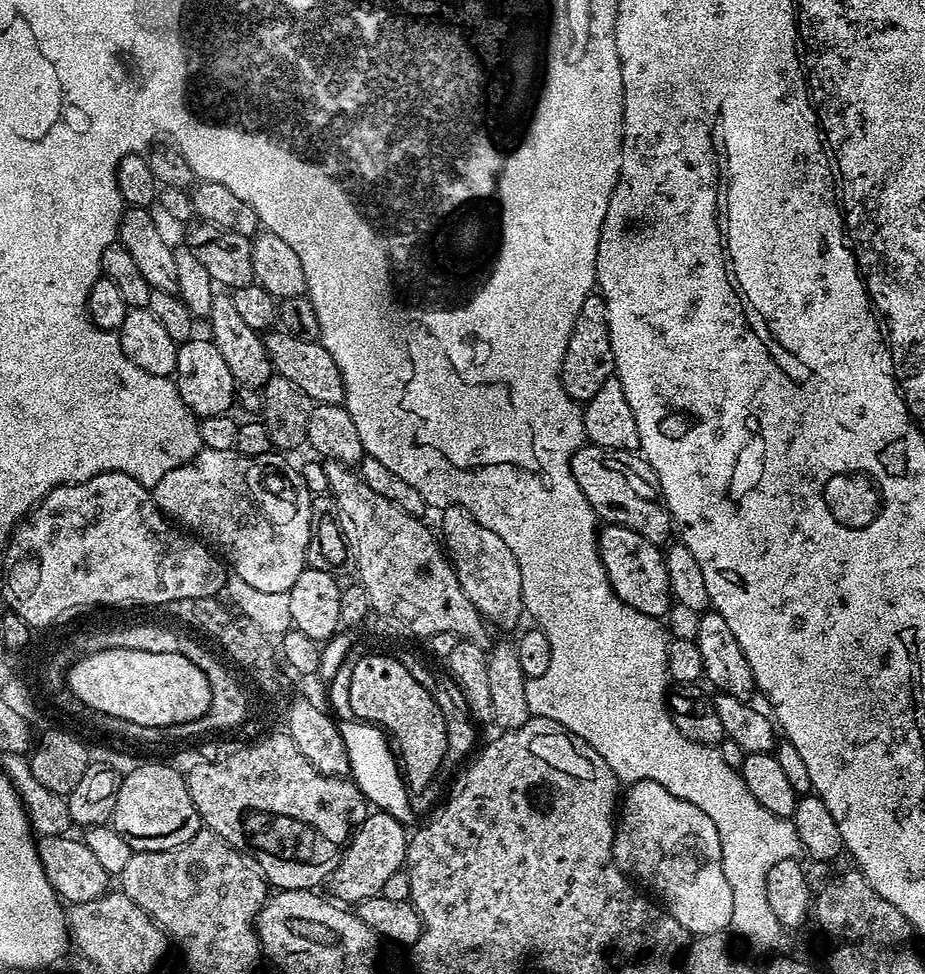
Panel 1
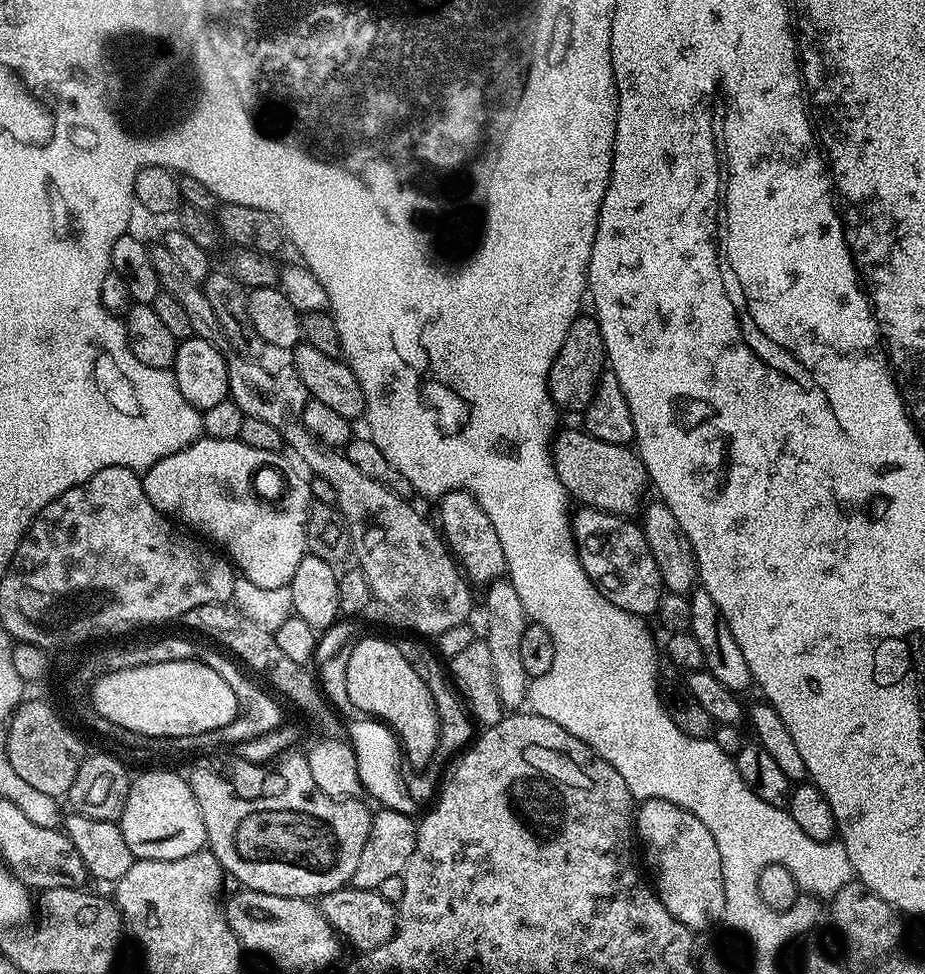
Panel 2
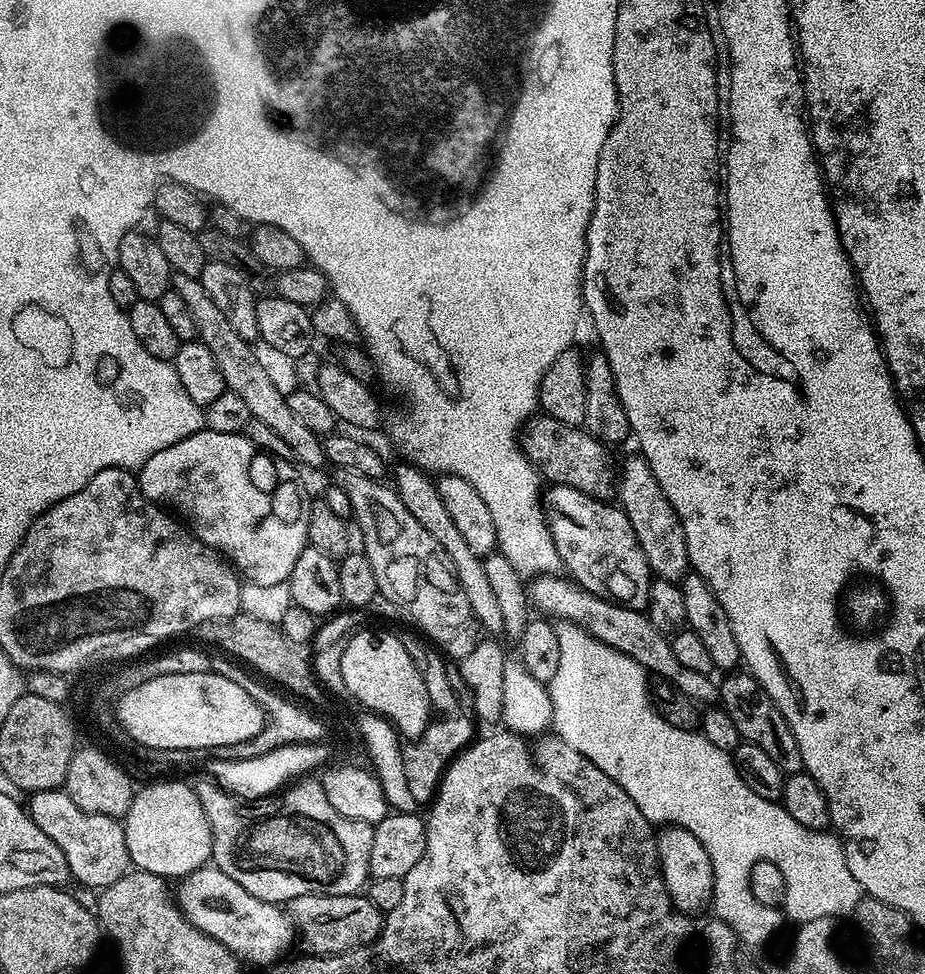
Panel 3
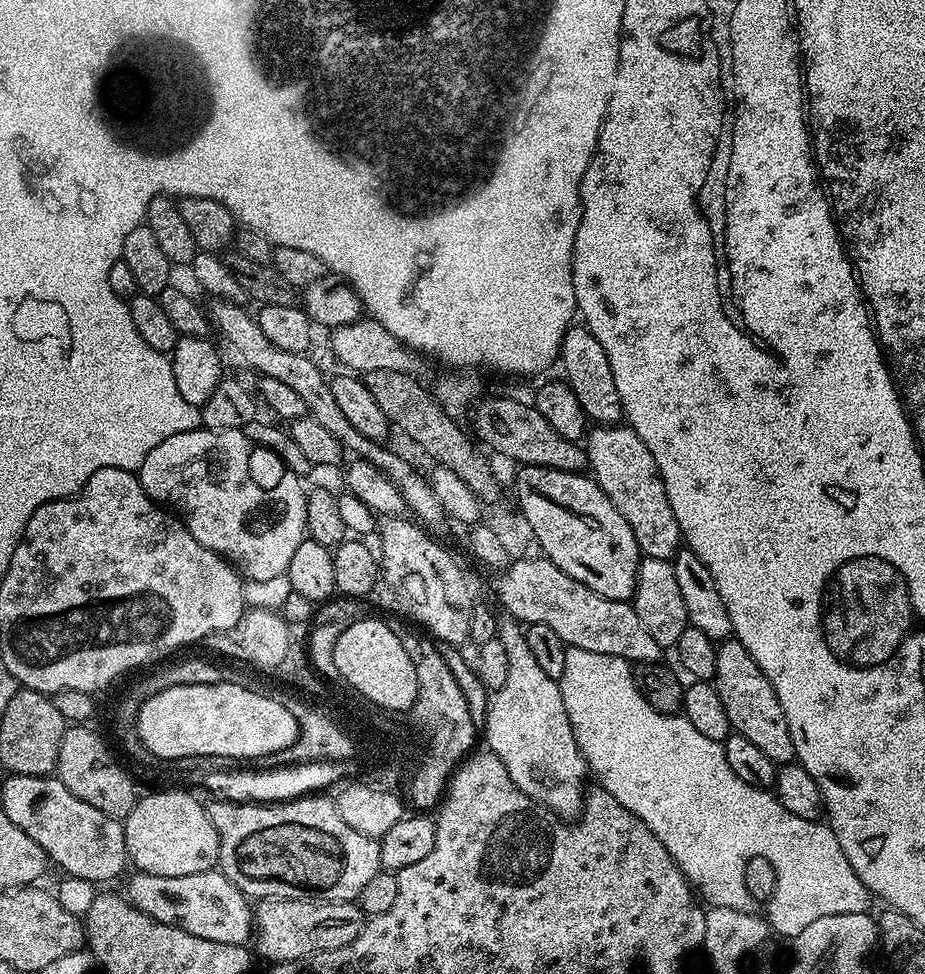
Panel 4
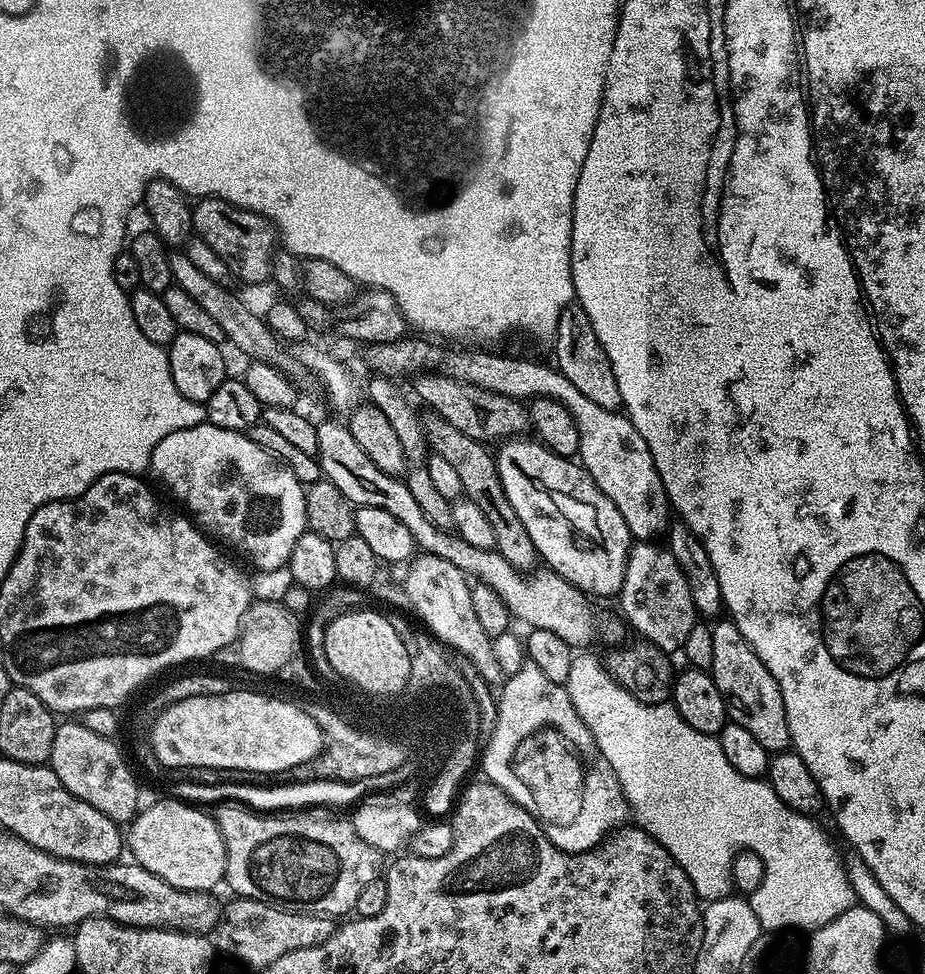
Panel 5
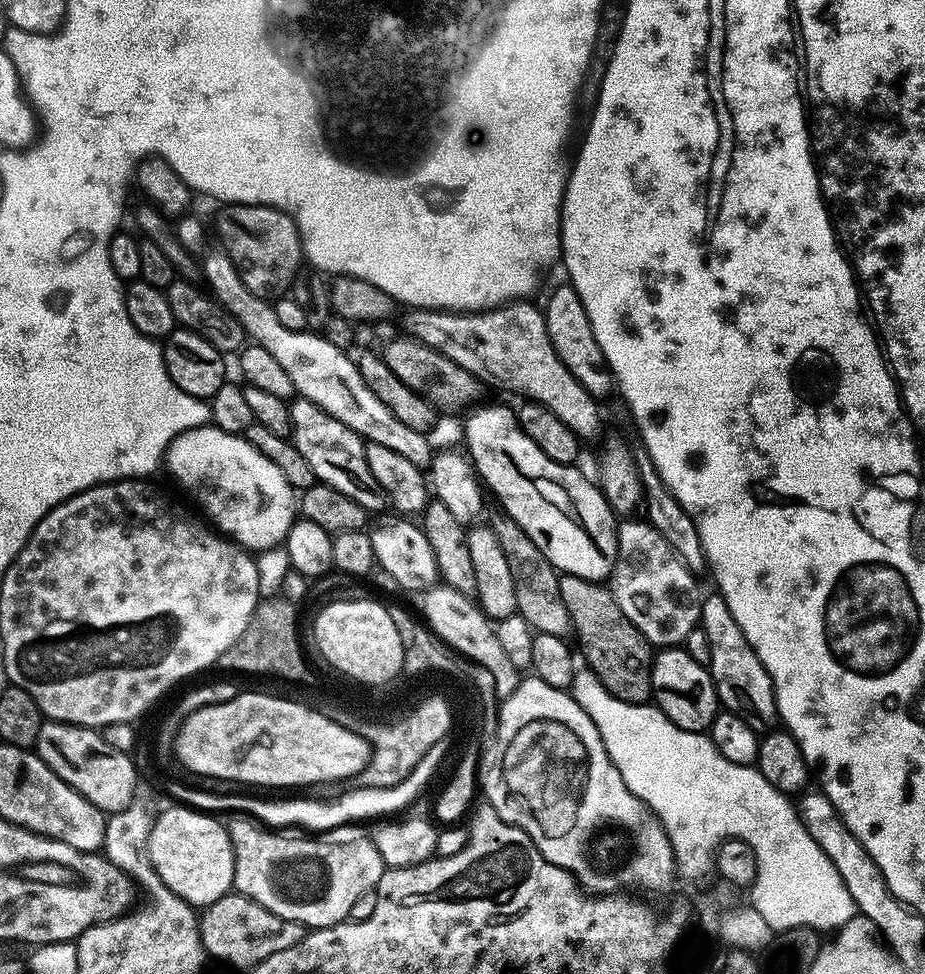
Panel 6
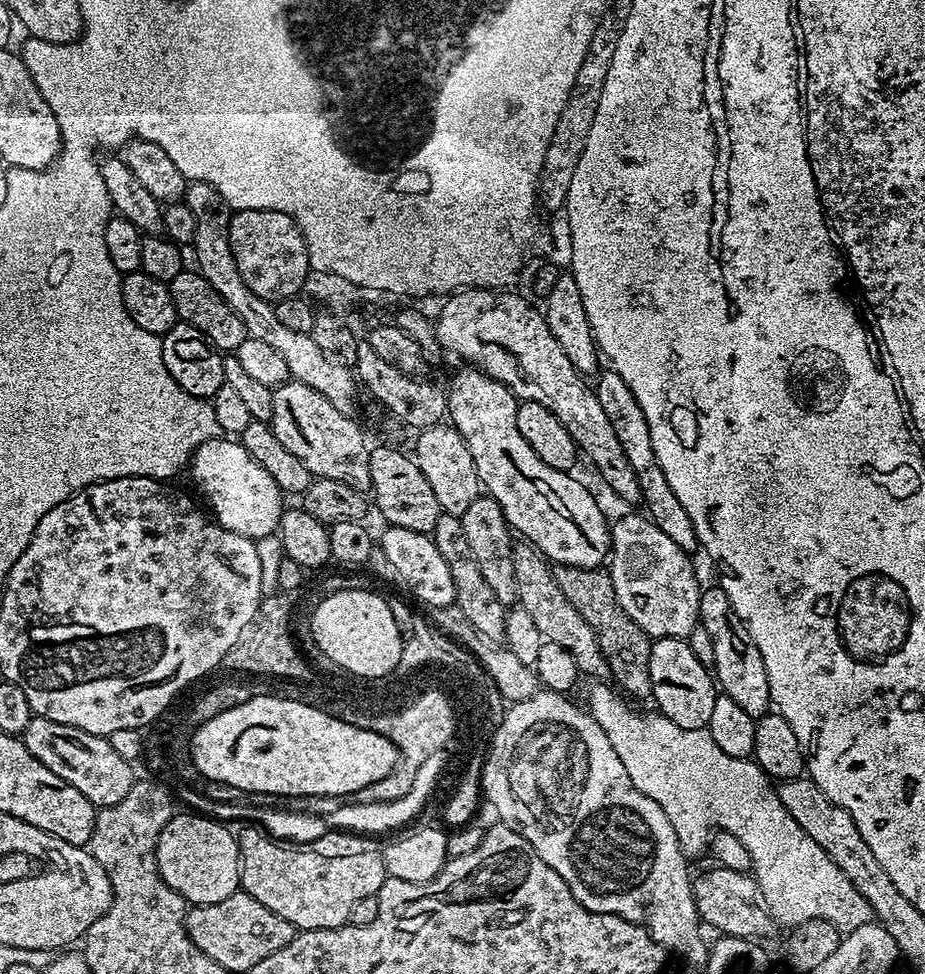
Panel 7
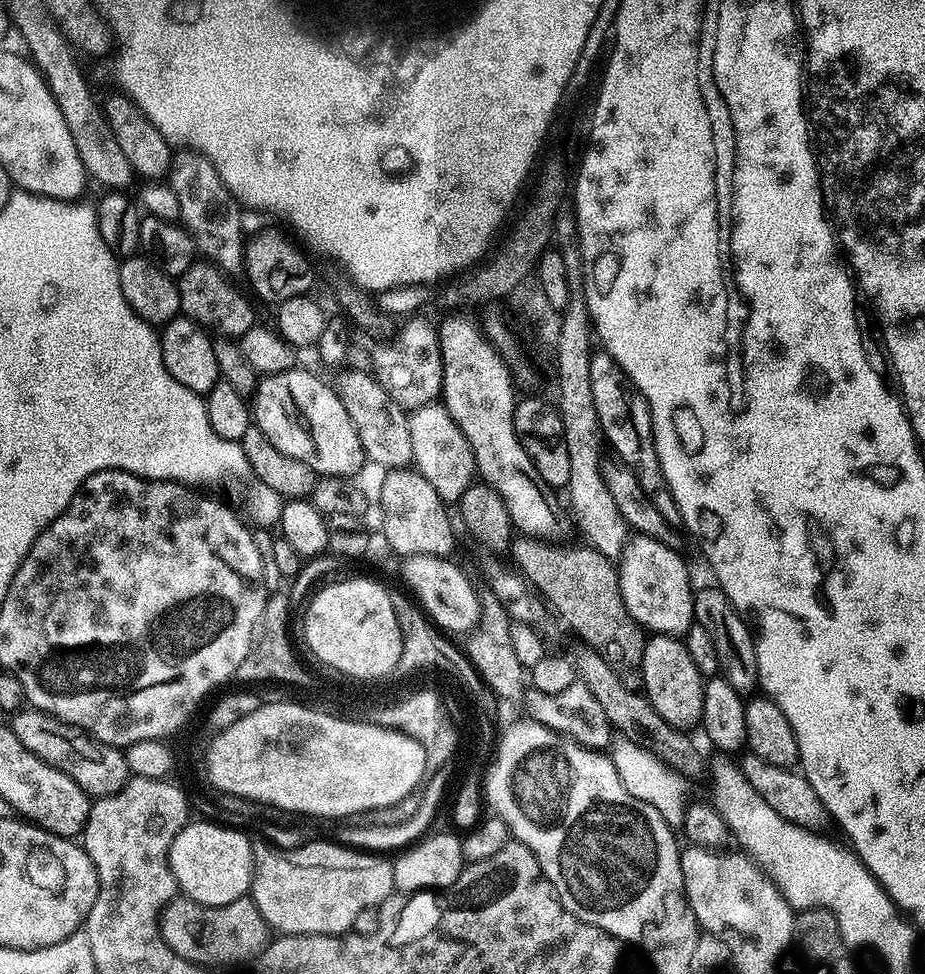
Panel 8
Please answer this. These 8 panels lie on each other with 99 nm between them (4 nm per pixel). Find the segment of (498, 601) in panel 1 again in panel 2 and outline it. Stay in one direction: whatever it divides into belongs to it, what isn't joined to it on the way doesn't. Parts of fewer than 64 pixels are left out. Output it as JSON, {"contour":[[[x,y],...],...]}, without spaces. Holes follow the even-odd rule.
{"contour":[[[462,490],[447,492],[446,495],[439,497],[438,504],[440,504],[439,531],[465,577],[473,585],[481,584],[481,586],[501,579],[506,572],[502,542],[498,542],[498,533],[494,531],[494,525],[490,522],[486,510],[478,506],[478,502],[470,493]]]}

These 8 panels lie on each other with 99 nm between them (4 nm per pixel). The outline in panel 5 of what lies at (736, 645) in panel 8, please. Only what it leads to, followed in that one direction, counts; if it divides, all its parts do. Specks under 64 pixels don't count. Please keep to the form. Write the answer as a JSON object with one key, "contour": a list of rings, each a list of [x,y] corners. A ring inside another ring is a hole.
{"contour":[[[731,618],[717,619],[711,625],[711,630],[714,638],[714,662],[710,675],[714,686],[718,686],[718,694],[722,694],[728,720],[743,726],[760,745],[766,746],[769,754],[789,751],[792,743],[790,726],[786,722],[782,690],[778,690],[774,674],[770,674],[766,666],[762,666],[762,658],[754,654],[750,642],[742,638],[742,630],[738,630]]]}

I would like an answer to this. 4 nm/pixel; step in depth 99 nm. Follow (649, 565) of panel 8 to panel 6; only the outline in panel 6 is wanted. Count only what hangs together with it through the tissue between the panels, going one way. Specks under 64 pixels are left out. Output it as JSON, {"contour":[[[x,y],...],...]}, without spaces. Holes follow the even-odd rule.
{"contour":[[[625,519],[616,529],[618,554],[610,577],[612,593],[618,606],[622,606],[622,614],[638,626],[649,644],[683,645],[700,622],[702,591],[696,585],[697,577],[647,519],[636,519]]]}

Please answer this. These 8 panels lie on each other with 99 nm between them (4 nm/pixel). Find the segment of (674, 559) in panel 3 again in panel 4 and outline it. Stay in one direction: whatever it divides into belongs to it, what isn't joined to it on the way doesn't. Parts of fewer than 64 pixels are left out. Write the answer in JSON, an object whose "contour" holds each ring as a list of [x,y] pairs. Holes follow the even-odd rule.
{"contour":[[[627,426],[593,427],[586,436],[586,464],[596,485],[614,502],[614,510],[630,522],[641,557],[671,560],[682,547],[680,527],[674,510],[670,510],[670,498],[666,498],[666,486],[658,474],[654,454],[646,450],[646,442]]]}

